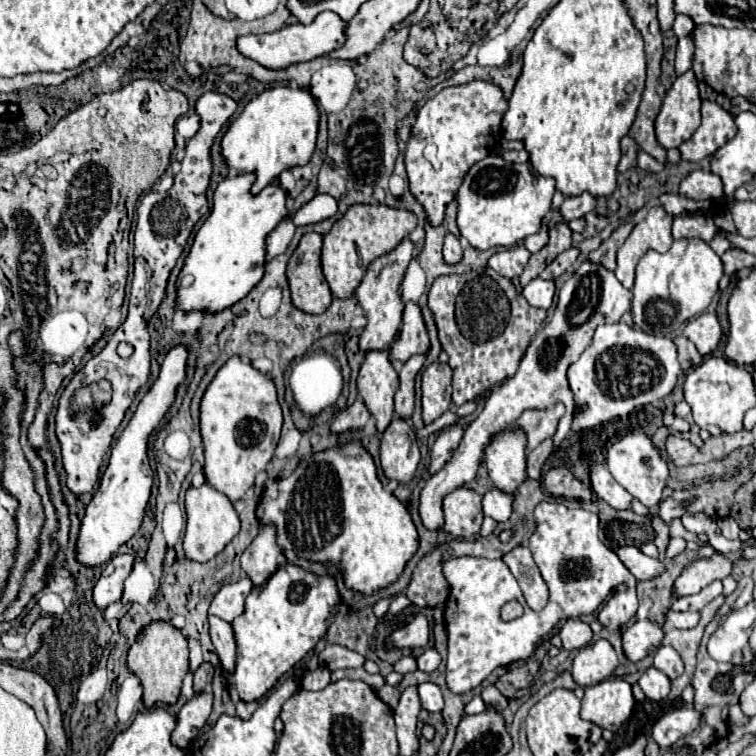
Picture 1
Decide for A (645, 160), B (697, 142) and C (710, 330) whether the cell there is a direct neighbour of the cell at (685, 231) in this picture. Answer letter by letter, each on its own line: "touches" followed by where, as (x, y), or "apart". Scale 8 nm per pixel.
A: apart
B: apart
C: apart

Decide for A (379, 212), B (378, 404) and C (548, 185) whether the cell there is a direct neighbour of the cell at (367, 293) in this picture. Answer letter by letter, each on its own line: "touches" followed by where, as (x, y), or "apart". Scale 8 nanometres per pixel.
A: touches (376, 258)
B: touches (377, 349)
C: apart

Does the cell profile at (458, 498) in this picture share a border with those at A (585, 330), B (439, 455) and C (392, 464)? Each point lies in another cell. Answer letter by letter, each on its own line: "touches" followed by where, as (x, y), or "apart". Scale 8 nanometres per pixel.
A: touches (442, 502)
B: apart
C: apart

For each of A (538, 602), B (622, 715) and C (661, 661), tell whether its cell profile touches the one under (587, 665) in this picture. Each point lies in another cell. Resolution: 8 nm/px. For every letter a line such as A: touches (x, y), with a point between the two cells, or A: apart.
A: apart
B: touches (604, 679)
C: apart

